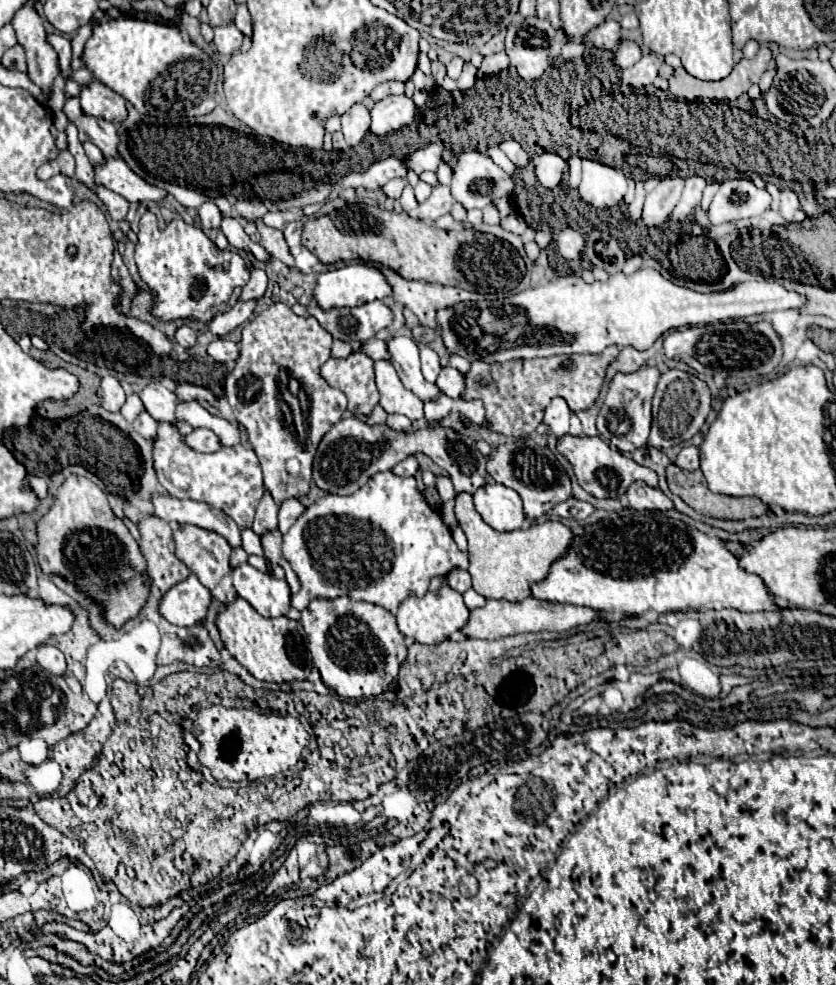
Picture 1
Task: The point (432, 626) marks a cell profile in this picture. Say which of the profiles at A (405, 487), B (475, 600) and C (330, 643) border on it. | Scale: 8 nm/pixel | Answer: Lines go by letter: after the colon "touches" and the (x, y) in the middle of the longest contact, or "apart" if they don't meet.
A: touches (407, 596)
B: touches (464, 603)
C: touches (397, 627)

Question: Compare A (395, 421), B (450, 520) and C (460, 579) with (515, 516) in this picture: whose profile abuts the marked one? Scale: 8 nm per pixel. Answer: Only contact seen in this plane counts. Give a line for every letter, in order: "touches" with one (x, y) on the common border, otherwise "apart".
A: apart
B: apart
C: apart

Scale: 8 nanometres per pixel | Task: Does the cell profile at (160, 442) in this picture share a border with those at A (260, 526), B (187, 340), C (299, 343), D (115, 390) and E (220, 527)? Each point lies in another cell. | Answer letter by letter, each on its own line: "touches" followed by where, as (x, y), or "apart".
A: touches (255, 509)
B: apart
C: touches (258, 464)
D: apart
E: touches (209, 505)

